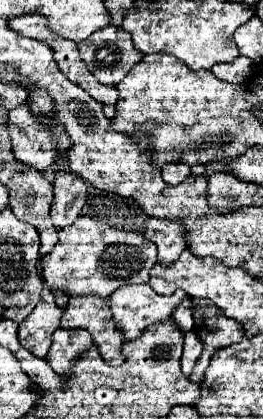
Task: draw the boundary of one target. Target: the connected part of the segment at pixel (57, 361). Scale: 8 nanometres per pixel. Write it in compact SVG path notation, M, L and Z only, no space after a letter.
M58 328L52 338L51 348L47 354L47 362L61 378L69 378L71 364L81 358L85 350L93 346L93 338L83 329L62 329Z

